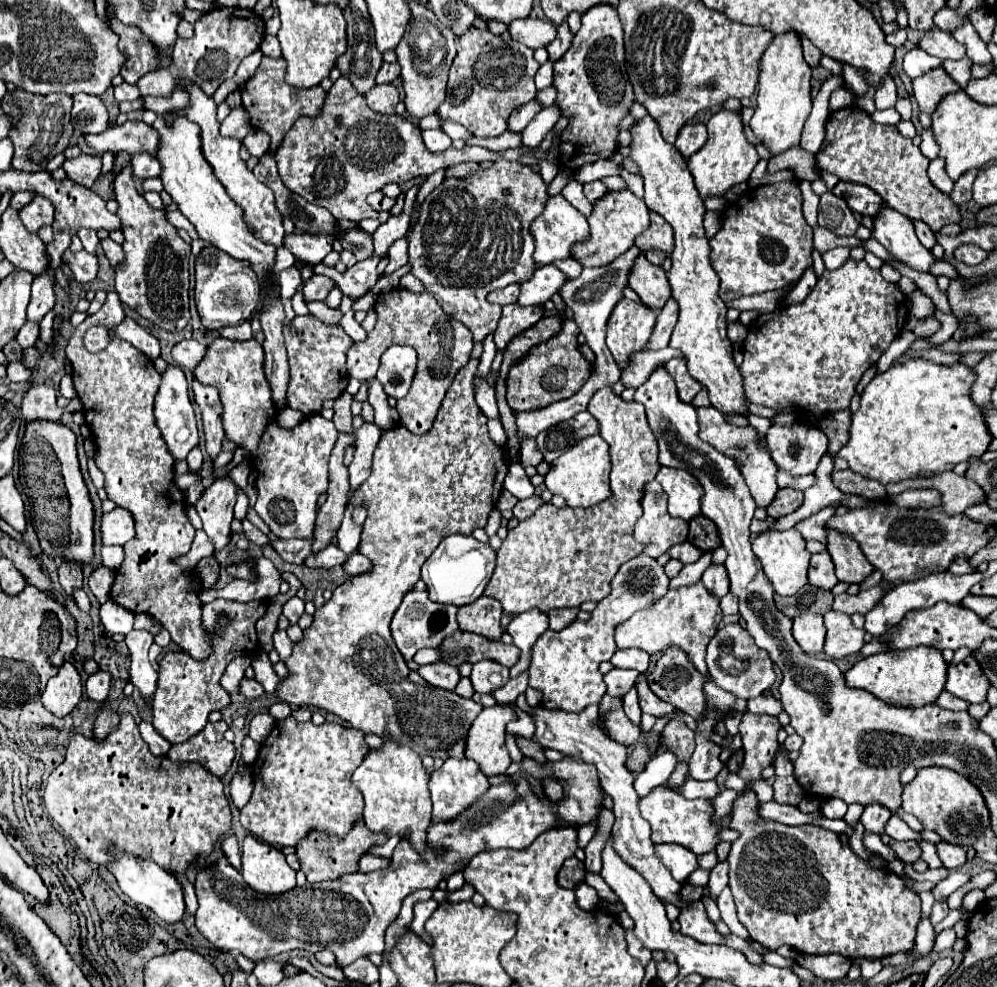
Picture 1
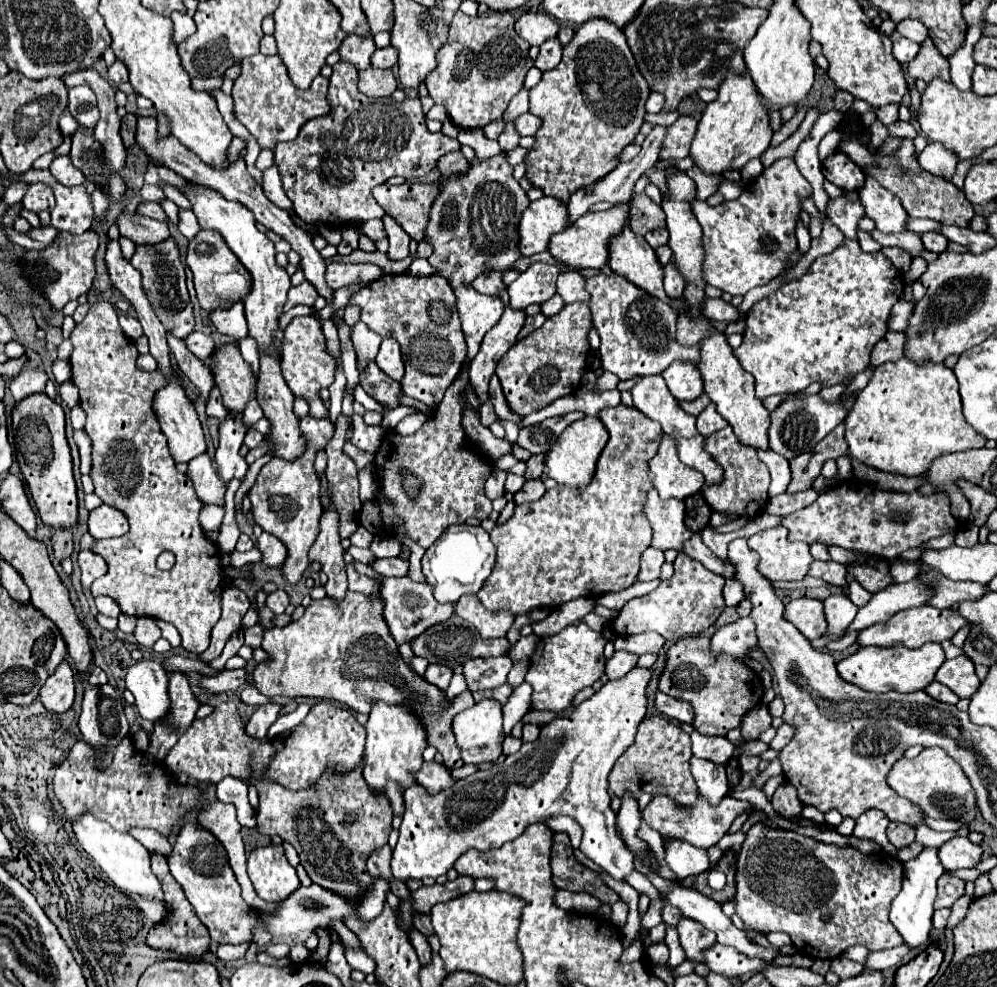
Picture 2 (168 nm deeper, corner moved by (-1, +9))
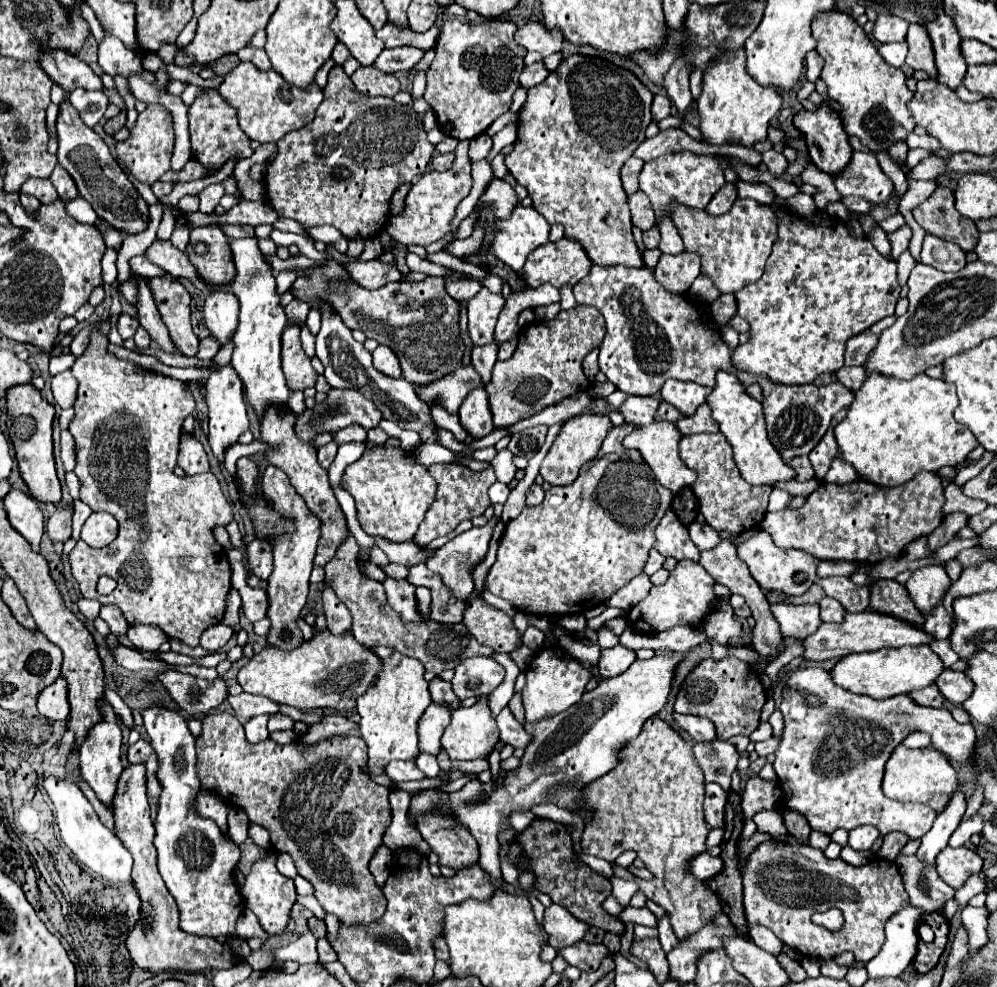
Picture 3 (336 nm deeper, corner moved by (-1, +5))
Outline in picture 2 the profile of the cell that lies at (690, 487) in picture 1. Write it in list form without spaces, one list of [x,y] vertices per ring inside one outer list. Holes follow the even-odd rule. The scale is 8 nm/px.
[[[663,434],[657,454],[649,460],[649,468],[653,472],[653,484],[659,490],[661,500],[685,500],[687,496],[699,492],[705,482],[701,472],[679,462],[675,440],[667,434]]]

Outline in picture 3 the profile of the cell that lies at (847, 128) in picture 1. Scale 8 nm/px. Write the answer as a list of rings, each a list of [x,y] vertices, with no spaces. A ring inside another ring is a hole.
[[[937,186],[923,204],[913,208],[913,218],[925,232],[957,244],[965,252],[973,250],[979,238],[975,222],[957,212],[953,190],[947,186]]]

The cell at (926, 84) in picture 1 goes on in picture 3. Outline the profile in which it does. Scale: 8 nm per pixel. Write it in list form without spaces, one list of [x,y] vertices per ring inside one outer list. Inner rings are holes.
[[[911,24],[909,34],[907,34],[907,44],[909,44],[909,56],[907,56],[905,64],[911,66],[913,70],[927,72],[929,78],[937,78],[933,46],[931,46],[927,30],[919,28],[917,24]]]

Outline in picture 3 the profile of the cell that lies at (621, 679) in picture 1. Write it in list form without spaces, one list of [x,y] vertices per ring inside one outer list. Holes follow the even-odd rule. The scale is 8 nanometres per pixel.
[[[617,644],[615,648],[609,648],[609,650],[601,650],[601,660],[599,660],[599,672],[603,678],[613,678],[613,676],[619,676],[623,674],[631,662],[635,660],[635,652],[633,650],[627,650],[623,648],[621,644]]]

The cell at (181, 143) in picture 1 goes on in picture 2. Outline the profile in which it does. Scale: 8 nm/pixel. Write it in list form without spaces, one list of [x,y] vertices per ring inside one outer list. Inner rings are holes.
[[[191,182],[183,192],[193,202],[193,212],[197,216],[201,228],[217,230],[223,236],[223,240],[227,242],[227,246],[231,248],[231,252],[239,258],[239,262],[251,274],[251,290],[241,300],[245,304],[249,338],[253,338],[257,342],[259,354],[279,356],[281,340],[283,340],[283,332],[279,328],[279,316],[283,314],[283,306],[285,306],[291,282],[289,274],[275,262],[275,244],[255,228],[255,216],[251,216],[251,212],[247,208],[243,208],[243,204],[229,202],[219,192],[215,192],[211,188],[195,186]]]

